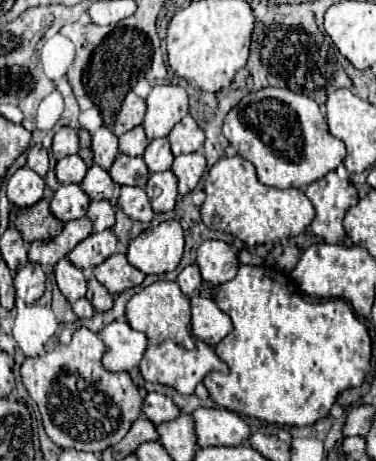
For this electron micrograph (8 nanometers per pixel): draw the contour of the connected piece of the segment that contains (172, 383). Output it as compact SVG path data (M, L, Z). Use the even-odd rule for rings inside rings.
M156 282L140 290L126 304L126 320L134 330L148 336L148 348L140 362L140 374L146 382L158 382L178 390L180 394L194 394L194 388L208 372L224 372L228 368L206 343L196 340L190 330L190 300L180 292L176 282Z

